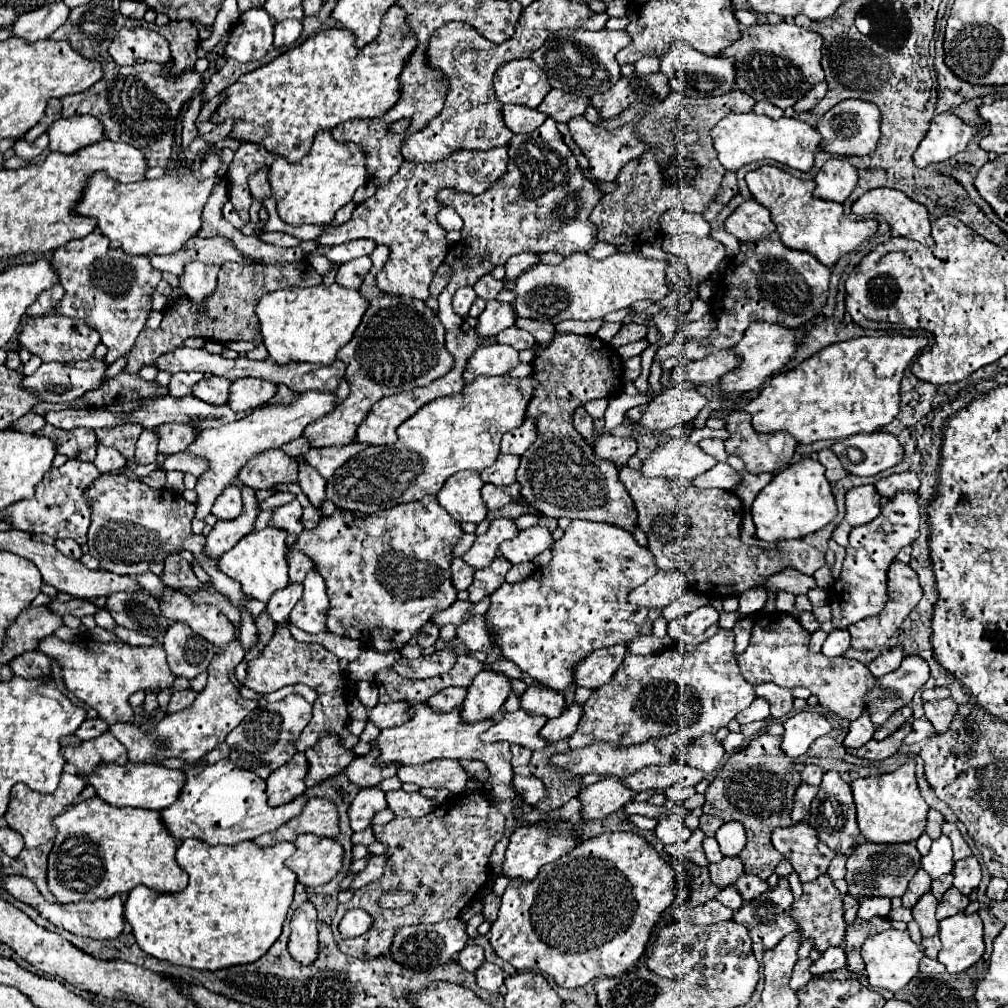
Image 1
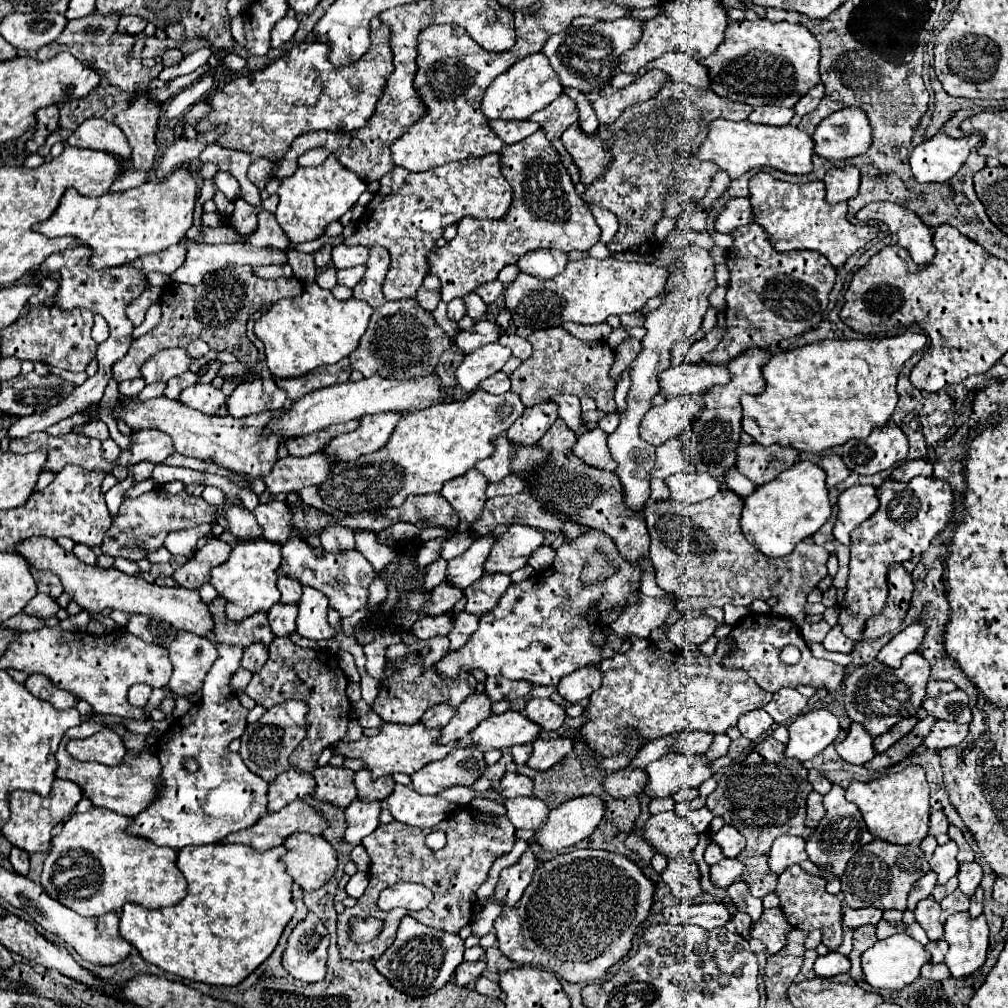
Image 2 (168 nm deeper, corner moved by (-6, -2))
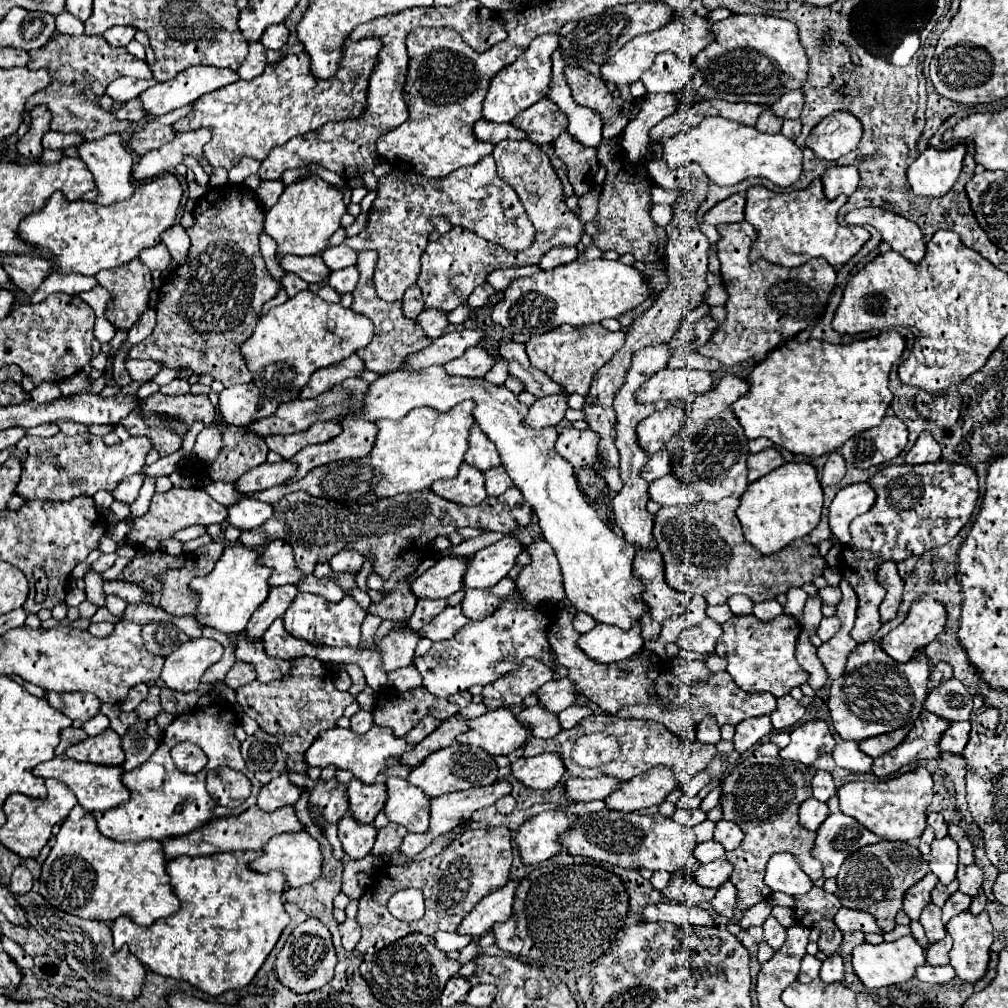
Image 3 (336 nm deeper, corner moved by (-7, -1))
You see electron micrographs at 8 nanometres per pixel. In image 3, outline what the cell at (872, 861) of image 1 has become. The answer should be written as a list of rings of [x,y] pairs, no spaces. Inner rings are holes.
[[[882,840],[872,846],[864,846],[848,856],[836,876],[838,890],[836,896],[840,898],[842,906],[868,912],[876,918],[882,934],[894,930],[894,916],[902,908],[904,892],[922,880],[928,872],[928,862],[922,858],[920,850],[908,842],[890,842]]]

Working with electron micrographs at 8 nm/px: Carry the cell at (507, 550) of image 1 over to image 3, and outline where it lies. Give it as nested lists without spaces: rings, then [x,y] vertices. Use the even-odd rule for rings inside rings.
[[[504,536],[496,544],[490,544],[470,556],[462,584],[466,588],[492,588],[514,566],[516,556],[522,552],[522,544],[516,538]]]

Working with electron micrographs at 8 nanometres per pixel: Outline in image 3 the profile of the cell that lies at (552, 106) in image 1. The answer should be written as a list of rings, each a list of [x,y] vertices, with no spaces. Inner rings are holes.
[[[542,98],[528,110],[522,110],[512,118],[512,126],[526,132],[526,140],[532,144],[554,142],[564,132],[564,114],[556,114],[556,106]]]

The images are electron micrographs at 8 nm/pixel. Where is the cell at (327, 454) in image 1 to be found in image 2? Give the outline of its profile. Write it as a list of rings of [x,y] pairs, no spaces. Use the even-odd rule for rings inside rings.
[[[315,453],[307,457],[285,457],[275,463],[271,475],[267,475],[265,485],[271,493],[291,493],[301,491],[309,485],[321,485],[331,469],[335,467],[335,459],[325,453]]]

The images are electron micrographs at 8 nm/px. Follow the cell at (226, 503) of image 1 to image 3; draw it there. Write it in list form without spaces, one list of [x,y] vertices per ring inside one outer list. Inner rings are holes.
[[[510,488],[498,498],[486,496],[478,506],[460,506],[436,496],[432,490],[420,490],[412,494],[398,494],[396,498],[382,498],[374,504],[336,504],[326,498],[312,498],[304,492],[292,492],[286,496],[286,518],[276,518],[258,526],[258,530],[244,530],[240,542],[246,548],[262,548],[268,542],[280,538],[286,540],[296,556],[296,564],[302,574],[312,574],[314,566],[328,562],[334,554],[344,548],[358,550],[366,558],[374,558],[374,572],[384,578],[382,600],[370,604],[368,612],[382,620],[406,622],[414,612],[414,596],[406,584],[406,578],[416,572],[418,564],[430,556],[428,546],[438,536],[448,536],[464,526],[486,528],[508,534],[518,526],[532,522],[532,508],[522,498],[518,488]],[[314,502],[314,506],[312,506]],[[400,558],[400,564],[398,564]]]

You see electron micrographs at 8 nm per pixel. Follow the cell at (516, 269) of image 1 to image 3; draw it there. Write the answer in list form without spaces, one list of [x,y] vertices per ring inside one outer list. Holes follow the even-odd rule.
[[[556,246],[552,250],[548,250],[542,260],[540,260],[540,268],[542,270],[552,270],[556,266],[562,266],[562,264],[570,264],[574,260],[578,260],[578,250],[572,248],[572,246]]]

